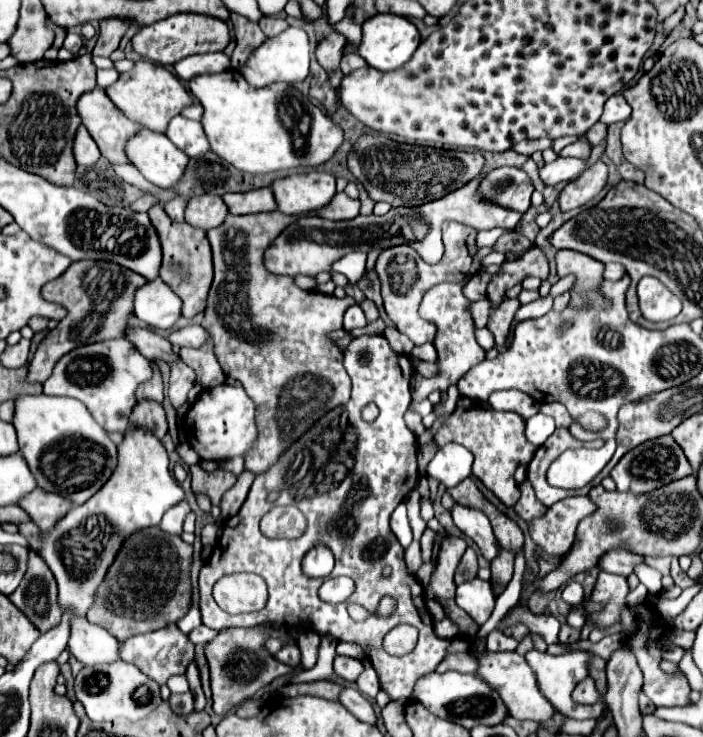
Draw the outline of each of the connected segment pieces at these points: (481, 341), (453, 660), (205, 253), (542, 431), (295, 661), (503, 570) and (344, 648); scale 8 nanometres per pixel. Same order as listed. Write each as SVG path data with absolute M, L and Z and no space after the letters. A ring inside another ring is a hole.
M486 327L476 331L476 341L478 341L478 345L480 345L484 351L494 349L494 335L492 335L492 333L490 333Z
M464 653L464 655L450 655L446 657L440 665L438 665L438 671L440 673L446 673L450 669L456 669L456 671L462 671L462 673L476 673L478 671L478 661L472 653Z
M160 203L152 205L148 215L160 235L160 243L162 243L162 251L164 251L160 279L184 301L184 305L182 305L184 317L194 317L206 309L206 297L208 297L208 291L212 285L212 275L214 275L212 251L210 251L208 239L206 239L206 231L194 229L188 223L172 221Z
M536 413L526 421L526 439L532 445L540 447L554 433L554 429L556 429L556 425L554 425L554 419L550 415Z
M294 641L286 643L286 645L276 653L276 659L282 661L282 663L286 663L286 665L296 667L296 665L299 665L301 661L301 652L300 649L298 649L298 645L296 645Z
M498 545L498 557L490 563L490 571L492 571L492 583L498 587L506 587L512 579L514 573L514 555L512 551L504 551Z
M342 643L342 645L336 647L336 653L338 653L338 655L346 655L346 657L356 657L356 659L360 659L364 651L362 651L362 647L356 645L356 643Z

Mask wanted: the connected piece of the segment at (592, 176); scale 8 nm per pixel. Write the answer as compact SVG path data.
M596 161L592 167L588 167L588 171L584 171L584 175L570 181L562 189L562 193L558 195L560 209L570 211L586 205L606 187L606 183L608 183L608 167L602 161Z

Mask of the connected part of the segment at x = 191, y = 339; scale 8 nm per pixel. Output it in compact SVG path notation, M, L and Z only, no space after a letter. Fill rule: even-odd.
M188 325L168 335L168 341L180 347L202 347L208 341L208 331L202 325Z

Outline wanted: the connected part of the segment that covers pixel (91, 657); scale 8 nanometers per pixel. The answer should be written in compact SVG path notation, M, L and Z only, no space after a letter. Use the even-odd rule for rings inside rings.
M76 617L72 621L68 647L70 653L86 667L96 663L114 663L120 659L120 643L106 629L88 623L84 617Z

